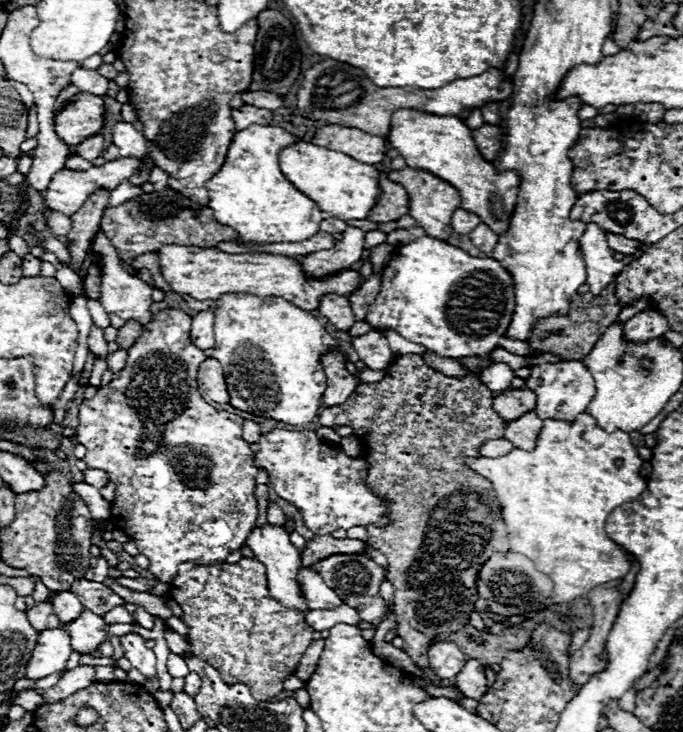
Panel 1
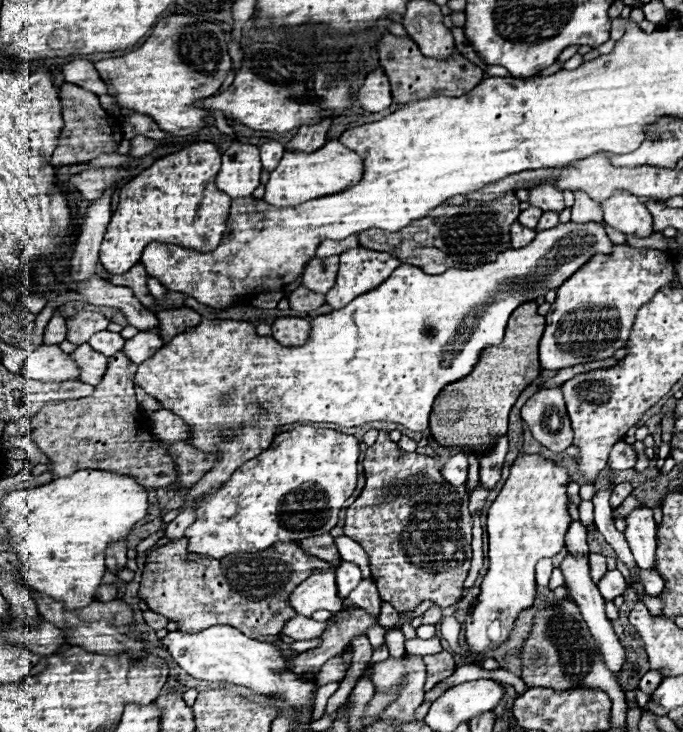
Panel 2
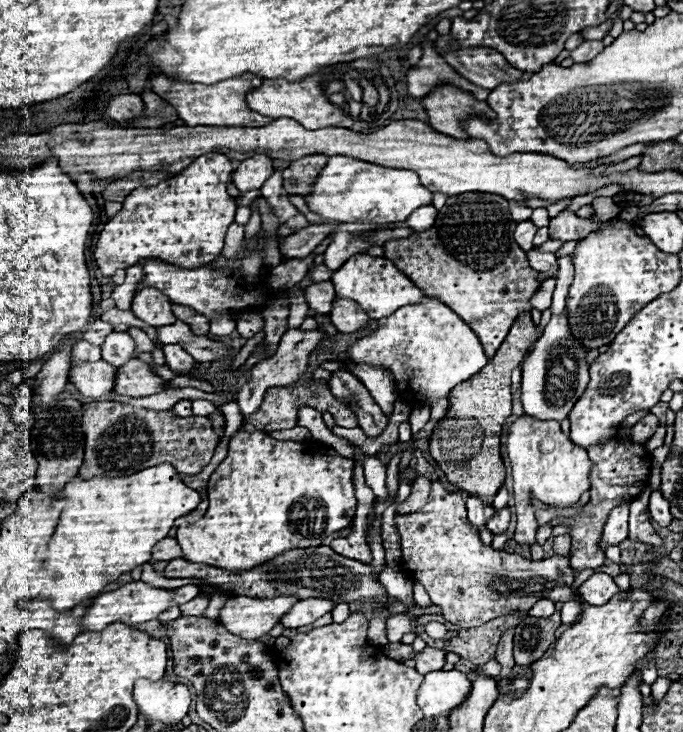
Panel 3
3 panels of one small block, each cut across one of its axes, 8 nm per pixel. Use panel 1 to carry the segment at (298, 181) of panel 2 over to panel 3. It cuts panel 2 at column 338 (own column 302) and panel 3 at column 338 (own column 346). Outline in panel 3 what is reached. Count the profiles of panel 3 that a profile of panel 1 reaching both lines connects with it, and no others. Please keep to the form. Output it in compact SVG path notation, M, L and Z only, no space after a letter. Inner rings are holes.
M332 156L312 184L312 192L306 198L312 212L328 220L338 222L402 222L414 210L432 204L432 192L420 184L416 172L402 172L398 168L378 164L362 164L362 160L350 160L346 156Z

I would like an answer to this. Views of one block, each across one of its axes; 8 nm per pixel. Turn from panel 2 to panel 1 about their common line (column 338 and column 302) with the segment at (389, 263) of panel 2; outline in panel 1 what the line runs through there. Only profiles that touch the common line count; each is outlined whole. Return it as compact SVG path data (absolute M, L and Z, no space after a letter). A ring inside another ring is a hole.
M194 248L194 250L160 250L160 266L166 282L172 286L176 294L190 294L196 300L218 300L222 294L232 292L248 292L254 296L284 296L292 304L302 310L316 310L320 306L320 298L326 294L350 296L356 288L360 288L362 278L360 272L346 268L330 278L310 280L302 272L302 264L294 256L278 256L278 254L228 254L218 248Z

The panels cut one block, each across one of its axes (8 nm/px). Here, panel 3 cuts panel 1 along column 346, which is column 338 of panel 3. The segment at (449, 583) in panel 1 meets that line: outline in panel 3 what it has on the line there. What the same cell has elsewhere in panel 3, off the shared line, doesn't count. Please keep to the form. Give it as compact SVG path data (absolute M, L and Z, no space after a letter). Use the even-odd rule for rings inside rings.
M306 380L300 386L272 386L272 388L268 388L262 406L252 416L246 416L242 420L242 428L246 432L258 432L258 430L260 432L274 432L274 430L294 428L298 422L300 406L310 406L318 412L330 412L334 416L336 426L342 426L342 428L356 428L358 426L358 418L354 416L354 410L346 402L342 404L338 398L332 396L332 392L328 388L328 380Z

